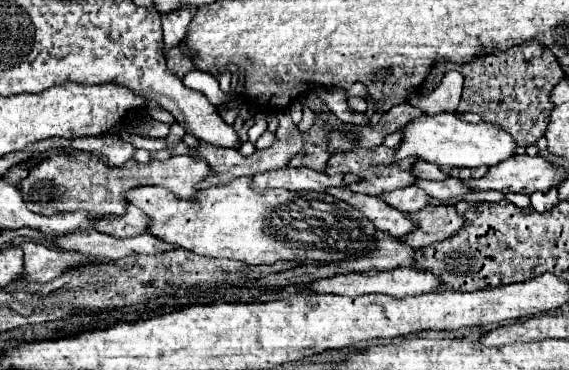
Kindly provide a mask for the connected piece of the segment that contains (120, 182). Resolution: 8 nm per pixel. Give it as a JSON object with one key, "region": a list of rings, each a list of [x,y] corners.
{"region":[[[77,152],[77,154],[53,154],[39,166],[29,170],[29,176],[21,182],[21,192],[27,202],[35,202],[37,214],[59,214],[81,210],[87,216],[121,216],[127,210],[127,192],[139,186],[163,186],[181,200],[191,200],[199,194],[197,184],[211,176],[211,168],[205,160],[193,156],[173,156],[165,162],[153,160],[139,164],[135,160],[125,166],[109,166],[101,158]]]}

